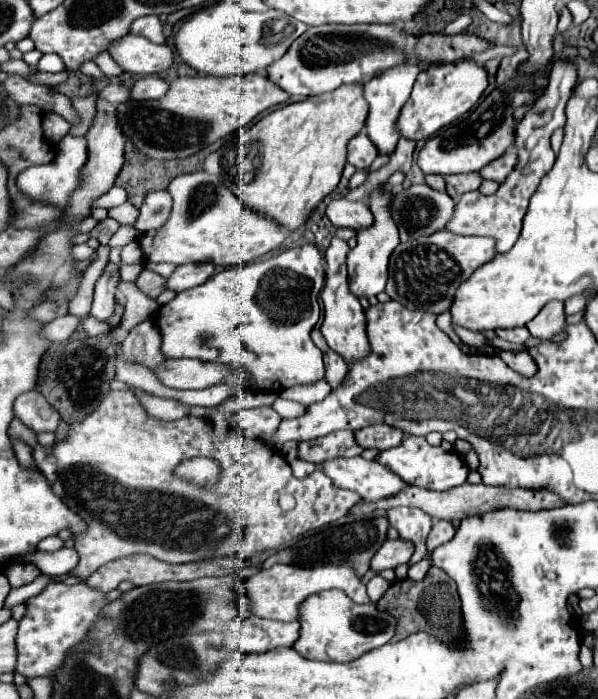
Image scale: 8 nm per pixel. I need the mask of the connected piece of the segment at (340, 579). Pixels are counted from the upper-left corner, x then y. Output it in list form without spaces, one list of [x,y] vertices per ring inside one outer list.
[[[272,565],[270,569],[260,569],[256,575],[248,577],[244,583],[232,587],[240,595],[248,597],[248,609],[252,615],[276,621],[296,621],[298,619],[298,605],[310,597],[312,593],[324,589],[342,589],[352,601],[356,603],[370,603],[366,595],[366,587],[354,575],[350,567],[336,567],[336,565],[320,565],[314,569],[300,569],[292,565]]]

